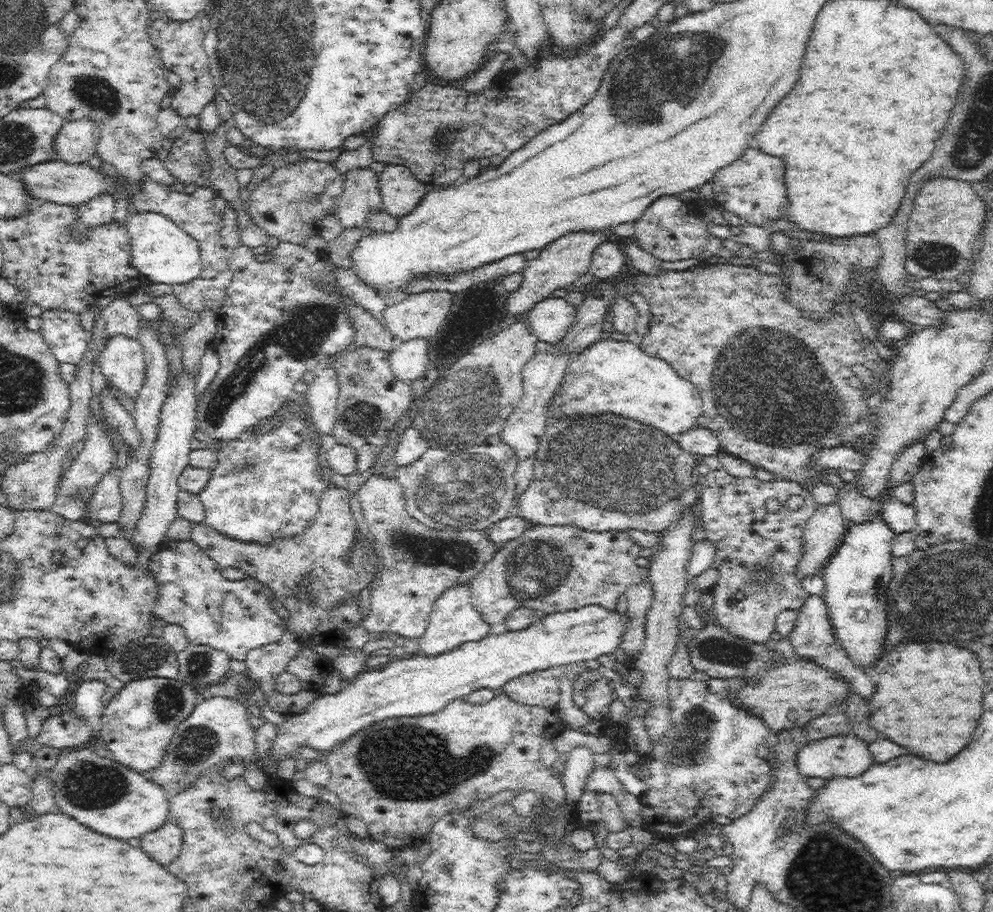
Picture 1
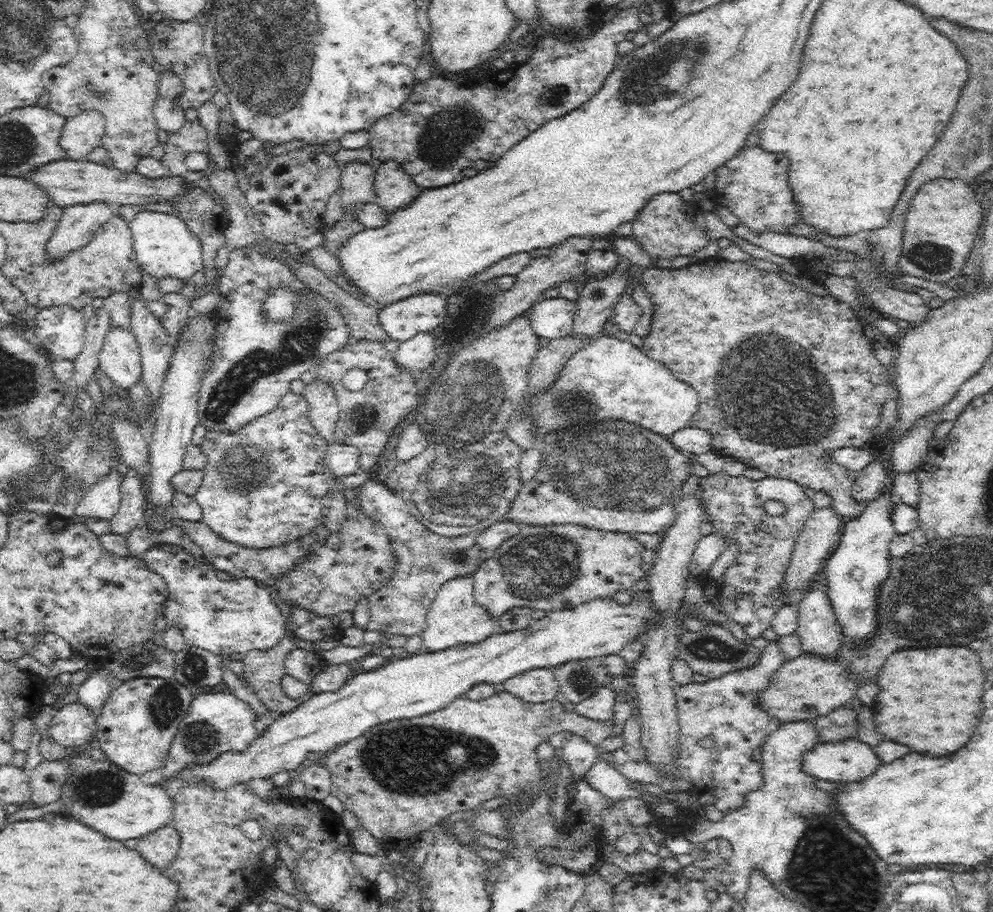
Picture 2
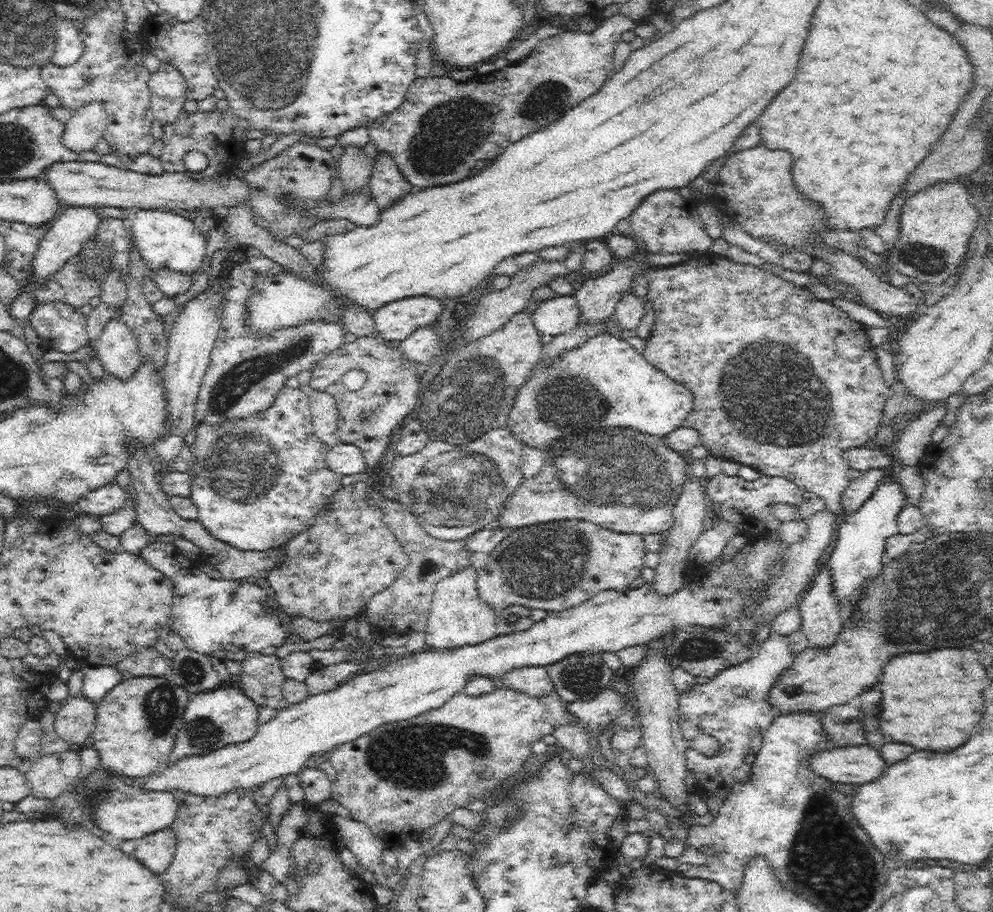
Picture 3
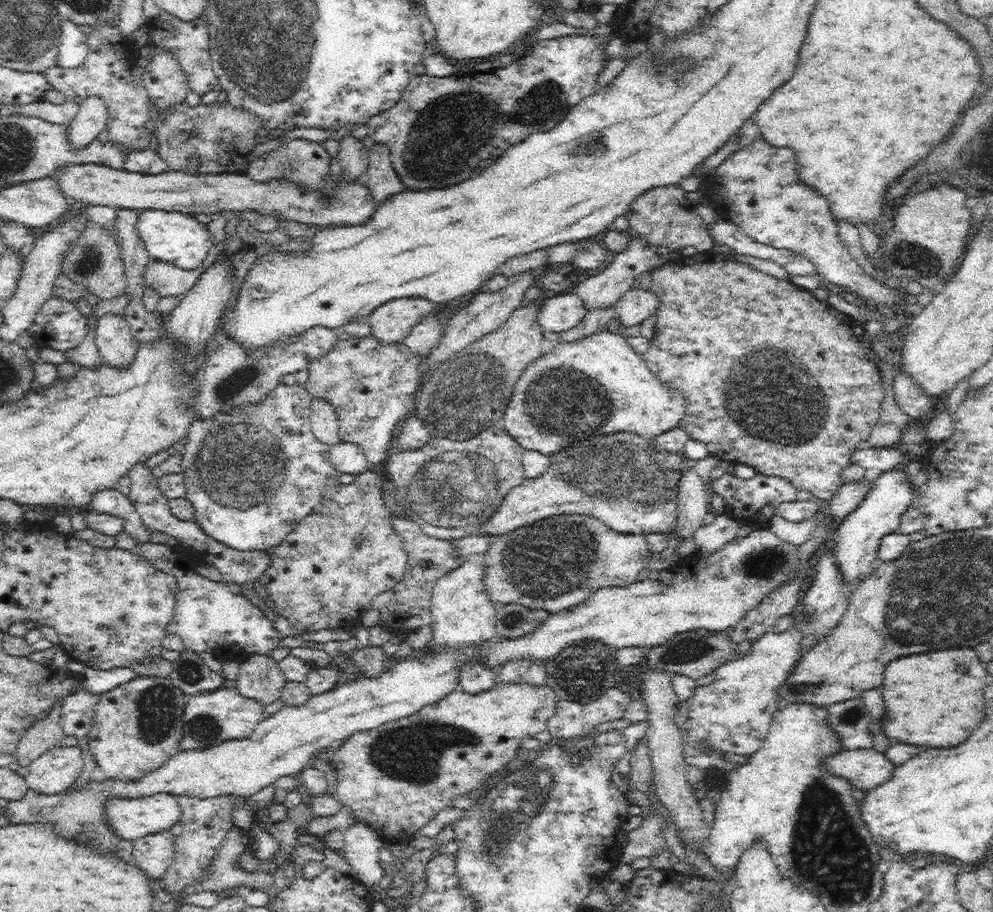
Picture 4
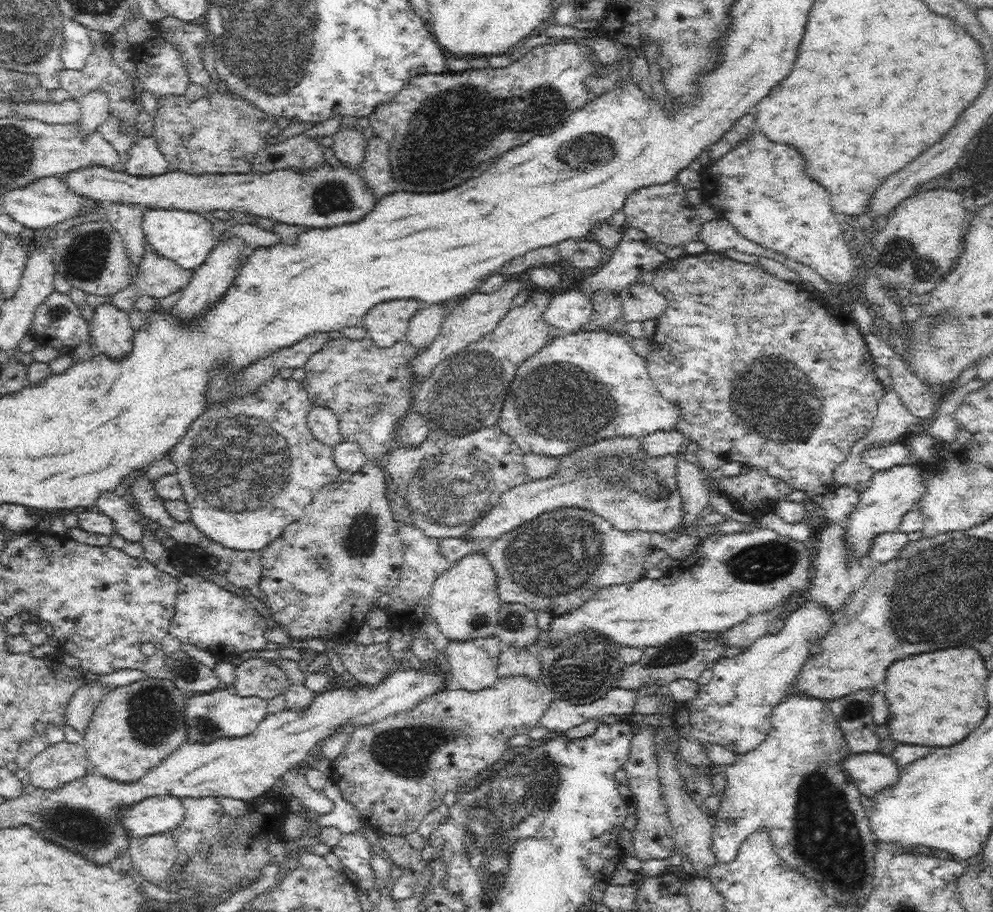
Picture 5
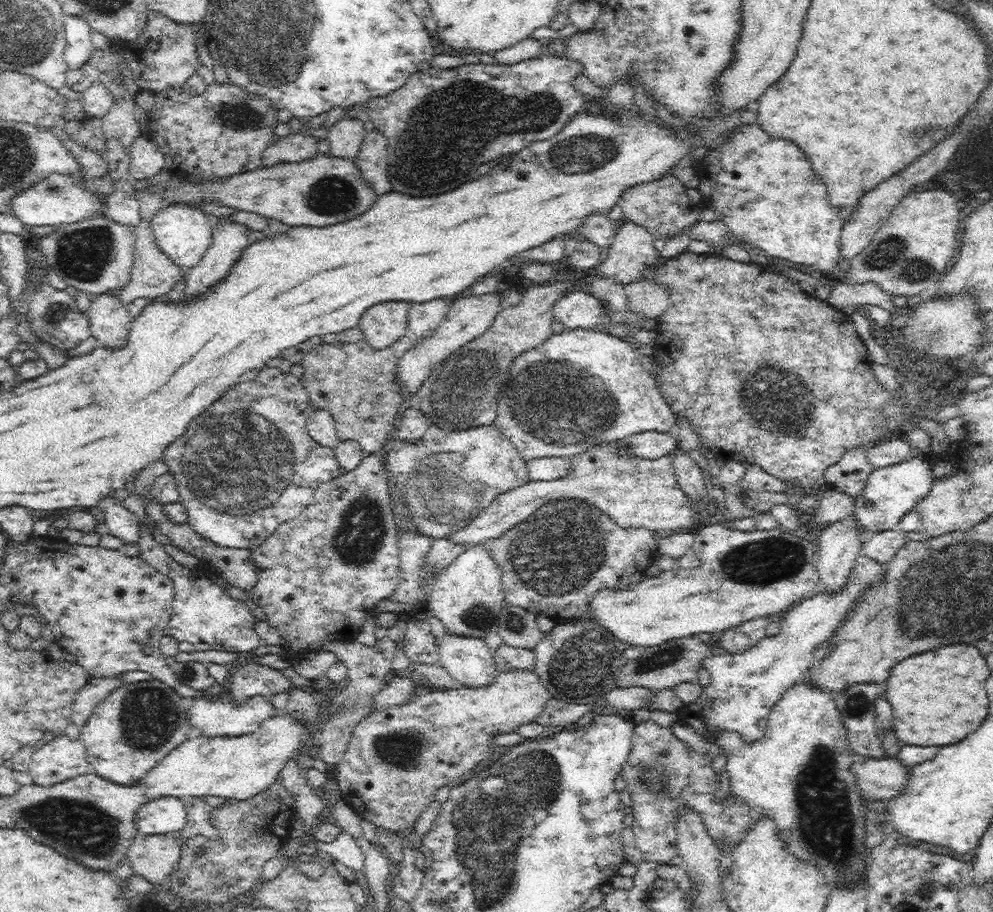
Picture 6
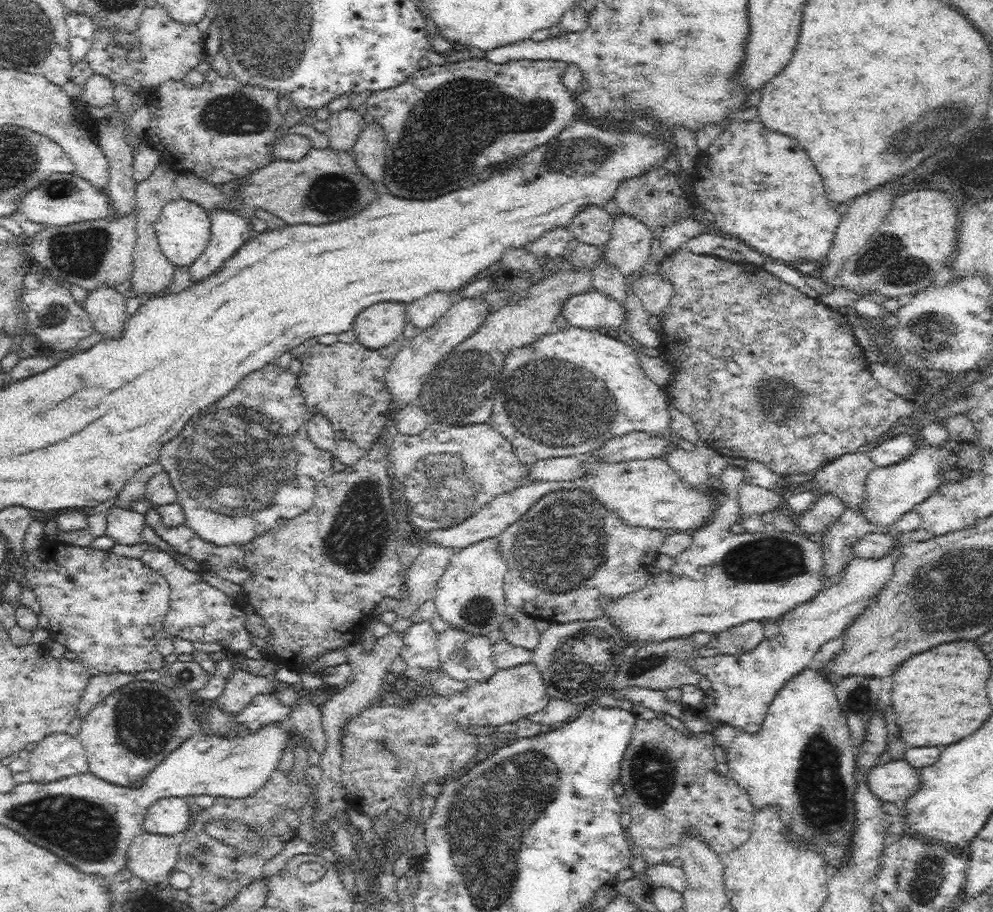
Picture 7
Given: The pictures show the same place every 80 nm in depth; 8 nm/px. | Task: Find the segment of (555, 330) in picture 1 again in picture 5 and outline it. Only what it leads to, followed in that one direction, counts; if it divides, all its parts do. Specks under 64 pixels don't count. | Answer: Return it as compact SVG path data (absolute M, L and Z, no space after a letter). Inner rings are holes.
M572 289L557 292L548 306L546 321L561 329L563 333L572 333L580 329L588 329L596 316L596 307L589 293Z

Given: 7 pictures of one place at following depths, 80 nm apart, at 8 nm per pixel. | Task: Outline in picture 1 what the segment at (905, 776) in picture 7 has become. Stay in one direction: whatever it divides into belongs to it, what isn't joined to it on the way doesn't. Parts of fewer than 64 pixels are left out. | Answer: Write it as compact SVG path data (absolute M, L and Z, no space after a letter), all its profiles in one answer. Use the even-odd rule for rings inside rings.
M853 734L842 736L842 738L811 742L798 756L798 767L804 776L816 776L826 780L859 777L875 764L876 760L870 751L869 744Z

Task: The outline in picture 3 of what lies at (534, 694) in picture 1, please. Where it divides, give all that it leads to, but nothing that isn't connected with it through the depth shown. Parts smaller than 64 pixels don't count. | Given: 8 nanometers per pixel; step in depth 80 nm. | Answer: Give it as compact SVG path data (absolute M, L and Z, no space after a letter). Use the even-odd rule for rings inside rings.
M547 665L542 666L516 666L506 670L498 681L506 686L512 686L516 690L534 694L548 694L553 690L550 677L547 673Z

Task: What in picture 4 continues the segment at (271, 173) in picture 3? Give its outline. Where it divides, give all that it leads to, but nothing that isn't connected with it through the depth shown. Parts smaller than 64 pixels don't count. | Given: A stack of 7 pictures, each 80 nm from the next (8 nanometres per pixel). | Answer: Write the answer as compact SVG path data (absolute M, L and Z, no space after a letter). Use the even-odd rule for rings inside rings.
M294 138L276 150L260 154L249 164L247 173L256 180L291 176L306 185L316 185L329 172L330 157L319 142Z

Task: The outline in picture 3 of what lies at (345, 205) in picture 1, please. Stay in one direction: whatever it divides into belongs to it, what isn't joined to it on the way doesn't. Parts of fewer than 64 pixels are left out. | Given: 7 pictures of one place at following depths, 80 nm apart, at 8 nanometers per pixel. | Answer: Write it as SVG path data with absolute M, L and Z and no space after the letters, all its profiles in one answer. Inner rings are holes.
M342 145L342 156L337 163L339 178L347 192L356 188L368 189L368 178L372 172L372 159L364 152L364 146Z

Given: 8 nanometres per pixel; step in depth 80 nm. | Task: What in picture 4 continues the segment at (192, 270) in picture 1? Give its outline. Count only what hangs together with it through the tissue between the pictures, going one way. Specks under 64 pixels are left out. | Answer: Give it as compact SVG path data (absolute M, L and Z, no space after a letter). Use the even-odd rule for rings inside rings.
M142 209L139 210L138 228L150 257L176 264L184 269L199 269L214 245L208 225L200 222L192 213Z

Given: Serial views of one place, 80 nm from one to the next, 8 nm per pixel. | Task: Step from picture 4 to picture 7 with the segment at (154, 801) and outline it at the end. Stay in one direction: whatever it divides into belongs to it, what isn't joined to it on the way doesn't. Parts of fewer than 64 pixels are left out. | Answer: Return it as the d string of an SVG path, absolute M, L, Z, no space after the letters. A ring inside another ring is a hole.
M184 797L158 800L145 818L144 832L180 837L189 828L192 812Z

